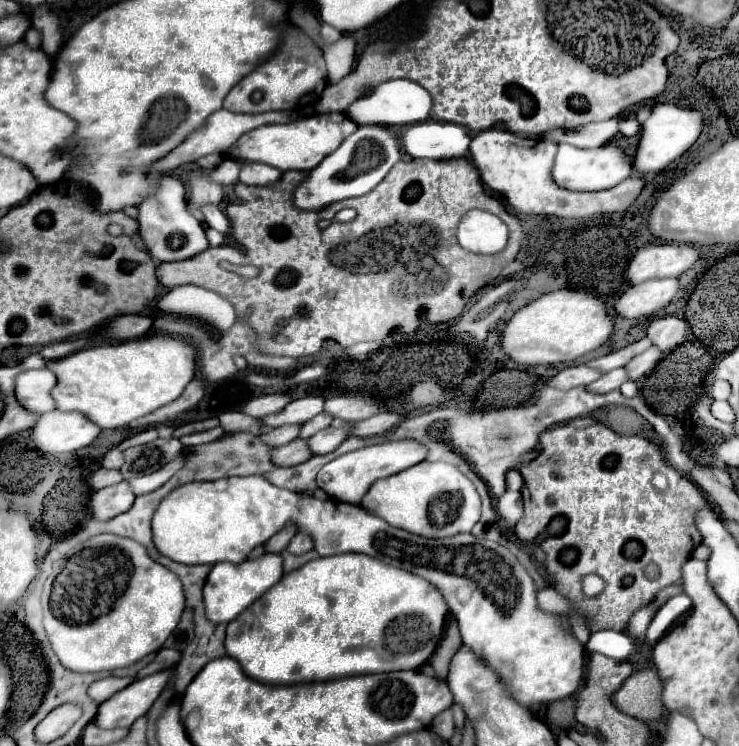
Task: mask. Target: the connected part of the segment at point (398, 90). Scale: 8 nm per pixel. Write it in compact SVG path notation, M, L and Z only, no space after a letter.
M389 80L375 88L375 98L381 100L381 122L389 126L423 122L433 106L431 94L413 80Z

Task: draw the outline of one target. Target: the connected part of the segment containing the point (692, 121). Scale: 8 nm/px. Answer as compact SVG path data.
M655 104L649 120L645 120L641 126L639 146L637 146L637 152L633 156L633 170L639 174L661 172L673 160L677 160L683 152L689 150L689 146L699 138L701 128L703 128L701 112L679 108L675 104Z

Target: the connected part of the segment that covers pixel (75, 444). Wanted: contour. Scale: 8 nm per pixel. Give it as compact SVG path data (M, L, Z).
M51 410L31 428L33 446L43 454L67 454L89 446L99 430L83 414Z

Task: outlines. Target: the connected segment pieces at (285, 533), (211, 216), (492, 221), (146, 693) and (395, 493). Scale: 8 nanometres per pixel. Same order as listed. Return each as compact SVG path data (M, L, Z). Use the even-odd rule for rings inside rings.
M287 526L287 528L283 528L281 532L277 532L267 544L265 544L265 552L273 552L273 554L279 554L279 552L283 552L285 548L287 548L287 544L289 544L289 540L295 536L295 526Z
M207 204L207 206L201 206L201 212L203 212L203 216L205 216L207 226L219 230L221 234L225 234L225 232L229 230L229 220L227 220L225 214L219 210L219 206Z
M469 210L457 228L459 244L473 254L497 254L507 244L507 226L485 210Z
M169 670L157 672L153 676L135 680L121 692L113 694L109 700L101 702L93 718L95 726L109 728L129 728L139 716L143 716L153 702L159 698L161 690L169 680Z
M419 462L401 474L373 484L361 500L361 508L411 534L425 538L447 538L471 532L481 516L481 498L475 486L453 464Z

